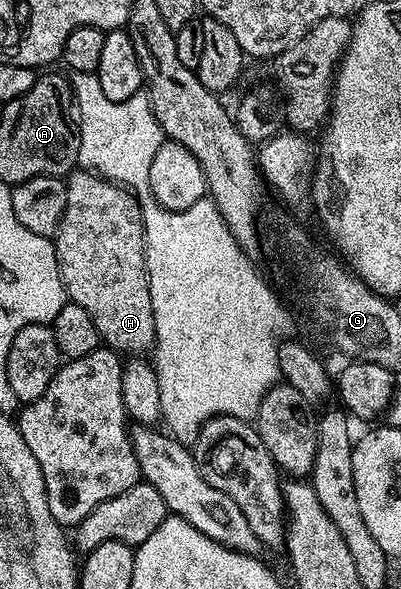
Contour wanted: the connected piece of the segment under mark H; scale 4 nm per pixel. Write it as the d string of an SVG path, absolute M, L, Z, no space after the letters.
M82 168L76 169L74 172L66 175L67 183L67 199L65 200L65 212L59 221L59 228L53 235L55 244L55 255L59 261L59 277L63 281L63 287L67 289L68 299L77 304L81 304L81 308L85 308L85 312L89 312L89 316L93 316L93 320L97 324L97 332L100 339L110 349L118 352L123 356L143 356L155 345L155 321L153 320L153 304L149 296L149 280L147 279L147 261L145 260L145 240L143 239L143 210L139 206L139 200L132 191L126 186L119 185L118 182L111 182L107 178L102 178L99 174L93 174L90 170Z

